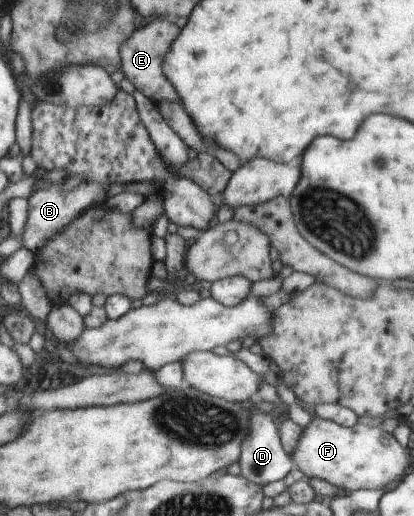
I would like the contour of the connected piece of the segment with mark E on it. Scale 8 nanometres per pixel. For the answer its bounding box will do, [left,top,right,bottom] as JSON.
[120,17,181,103]

